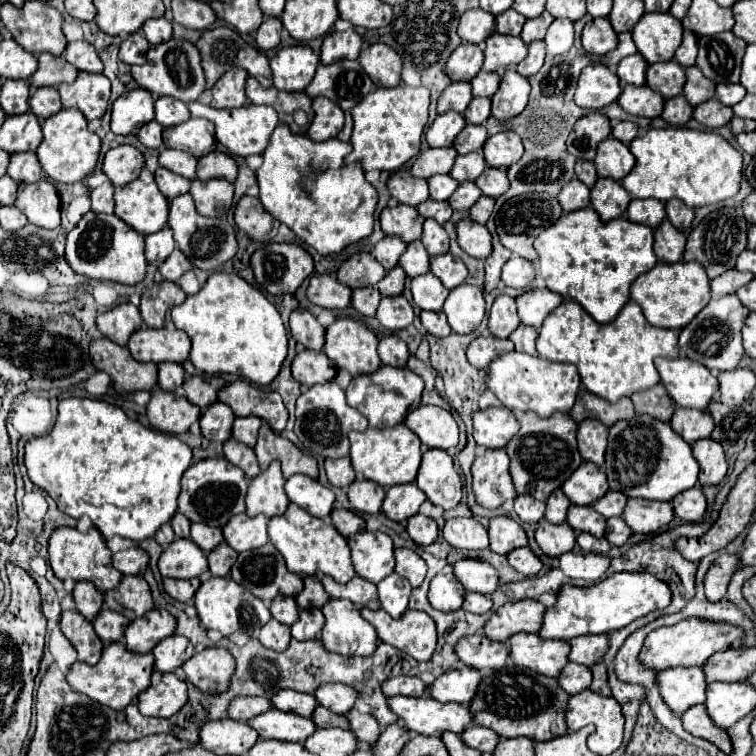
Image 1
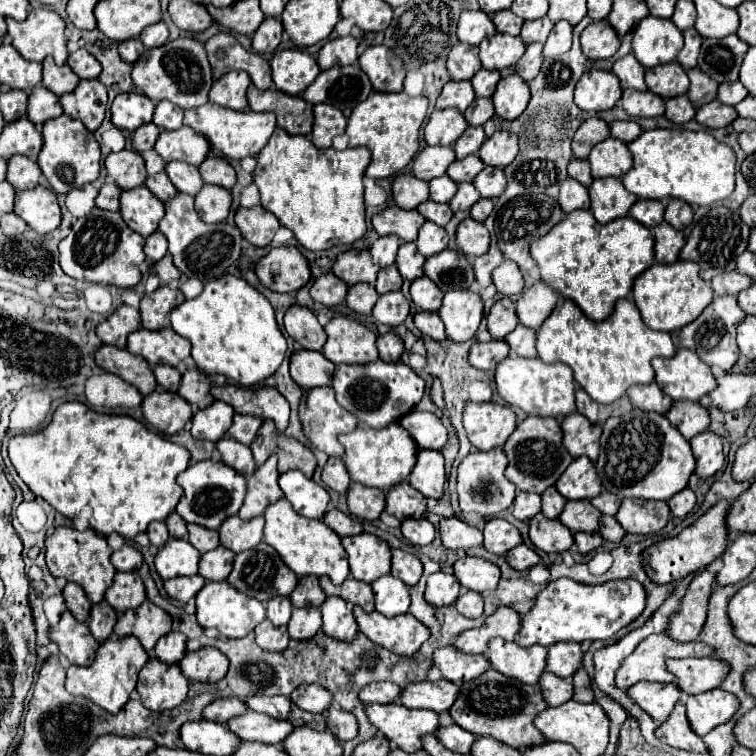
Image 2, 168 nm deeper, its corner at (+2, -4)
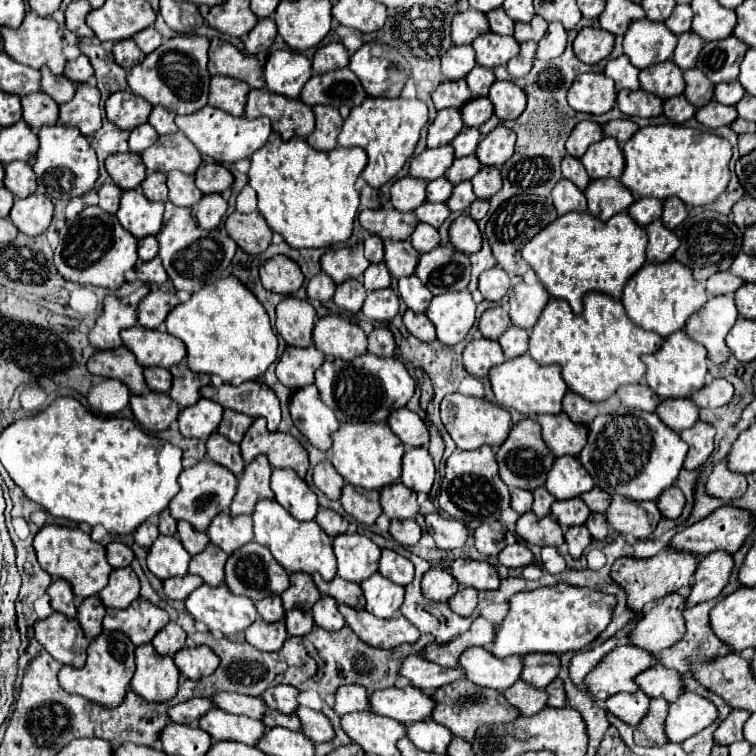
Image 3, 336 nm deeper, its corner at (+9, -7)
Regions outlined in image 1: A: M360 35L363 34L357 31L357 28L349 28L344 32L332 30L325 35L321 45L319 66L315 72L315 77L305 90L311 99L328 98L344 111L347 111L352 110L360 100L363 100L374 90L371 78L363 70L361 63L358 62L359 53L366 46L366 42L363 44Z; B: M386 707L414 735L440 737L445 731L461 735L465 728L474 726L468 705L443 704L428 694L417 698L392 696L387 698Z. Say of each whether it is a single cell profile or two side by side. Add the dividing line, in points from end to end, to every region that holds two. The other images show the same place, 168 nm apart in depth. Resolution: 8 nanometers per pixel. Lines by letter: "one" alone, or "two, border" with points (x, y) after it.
A: two, border (357, 59), (341, 59), (328, 64), (319, 63)
B: one

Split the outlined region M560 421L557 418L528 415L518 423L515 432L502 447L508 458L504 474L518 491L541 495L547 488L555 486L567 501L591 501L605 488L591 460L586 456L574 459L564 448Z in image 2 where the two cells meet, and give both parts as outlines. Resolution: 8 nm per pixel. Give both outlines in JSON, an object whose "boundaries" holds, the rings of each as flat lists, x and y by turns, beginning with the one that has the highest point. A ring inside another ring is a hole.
{"boundaries":[[[528,415,518,423,515,432,503,445,503,451,508,458,504,474,518,491,541,495,556,484,574,460,567,448,564,448,560,421,557,418]],[[586,456,571,461,563,475,554,484,567,501,589,500,605,491,597,474,596,466]]]}

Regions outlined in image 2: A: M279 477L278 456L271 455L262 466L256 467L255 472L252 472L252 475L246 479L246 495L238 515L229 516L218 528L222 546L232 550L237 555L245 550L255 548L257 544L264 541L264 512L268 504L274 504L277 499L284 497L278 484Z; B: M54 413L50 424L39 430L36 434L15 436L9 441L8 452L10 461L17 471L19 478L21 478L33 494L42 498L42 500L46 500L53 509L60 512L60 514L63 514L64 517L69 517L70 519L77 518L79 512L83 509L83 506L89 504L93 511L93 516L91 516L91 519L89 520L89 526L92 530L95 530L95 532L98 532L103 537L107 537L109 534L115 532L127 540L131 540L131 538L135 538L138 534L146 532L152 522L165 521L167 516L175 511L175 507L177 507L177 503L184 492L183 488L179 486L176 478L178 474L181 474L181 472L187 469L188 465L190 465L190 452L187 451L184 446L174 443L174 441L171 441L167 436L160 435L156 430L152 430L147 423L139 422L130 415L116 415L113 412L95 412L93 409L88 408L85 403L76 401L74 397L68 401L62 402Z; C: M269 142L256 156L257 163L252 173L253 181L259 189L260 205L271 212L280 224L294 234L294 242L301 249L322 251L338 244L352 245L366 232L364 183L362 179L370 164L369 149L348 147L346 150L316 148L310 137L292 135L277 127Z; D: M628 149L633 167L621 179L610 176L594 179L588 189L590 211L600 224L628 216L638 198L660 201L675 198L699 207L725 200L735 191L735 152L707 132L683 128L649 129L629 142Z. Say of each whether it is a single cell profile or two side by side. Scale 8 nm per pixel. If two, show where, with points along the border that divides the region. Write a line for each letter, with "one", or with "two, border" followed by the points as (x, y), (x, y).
A: two, border (237, 515), (244, 520), (257, 515), (263, 516)
B: one
C: one
D: two, border (621, 179), (622, 185), (638, 197)

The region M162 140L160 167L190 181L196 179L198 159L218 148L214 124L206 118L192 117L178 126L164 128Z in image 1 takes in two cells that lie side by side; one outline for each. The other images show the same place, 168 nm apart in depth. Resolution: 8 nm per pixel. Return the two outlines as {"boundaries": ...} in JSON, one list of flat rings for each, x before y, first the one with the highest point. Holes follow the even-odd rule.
{"boundaries":[[[192,117,189,120,164,128,164,147,188,152,199,159,218,148,214,136,214,124,206,118]],[[164,147,160,149,158,162,160,167,167,168,167,170,174,174,190,181,196,179,198,159,195,156,189,155,188,152]]]}

